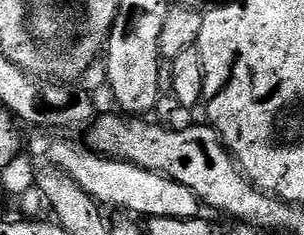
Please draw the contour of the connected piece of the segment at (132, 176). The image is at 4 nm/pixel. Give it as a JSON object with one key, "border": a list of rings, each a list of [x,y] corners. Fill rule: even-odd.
{"border":[[[56,142],[48,150],[47,161],[72,177],[101,207],[117,206],[132,214],[144,214],[145,219],[158,216],[194,218],[201,213],[202,203],[194,196],[194,192],[190,192],[190,188],[146,168],[119,162],[117,158],[105,158],[102,154],[94,154],[87,147],[80,146],[72,142]]]}

